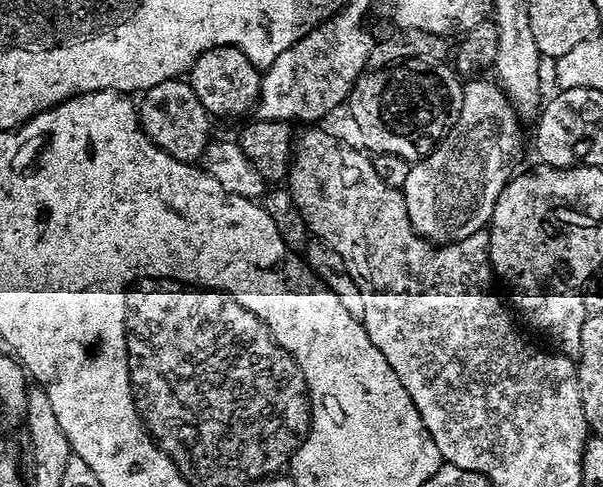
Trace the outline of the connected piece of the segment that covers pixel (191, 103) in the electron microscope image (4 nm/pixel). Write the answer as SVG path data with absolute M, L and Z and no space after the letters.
M186 79L157 82L157 86L146 88L138 97L137 111L143 133L158 148L165 150L165 154L177 158L182 164L198 161L207 143L213 139L213 117L205 110L205 106L201 106L201 98L197 98L193 86Z

